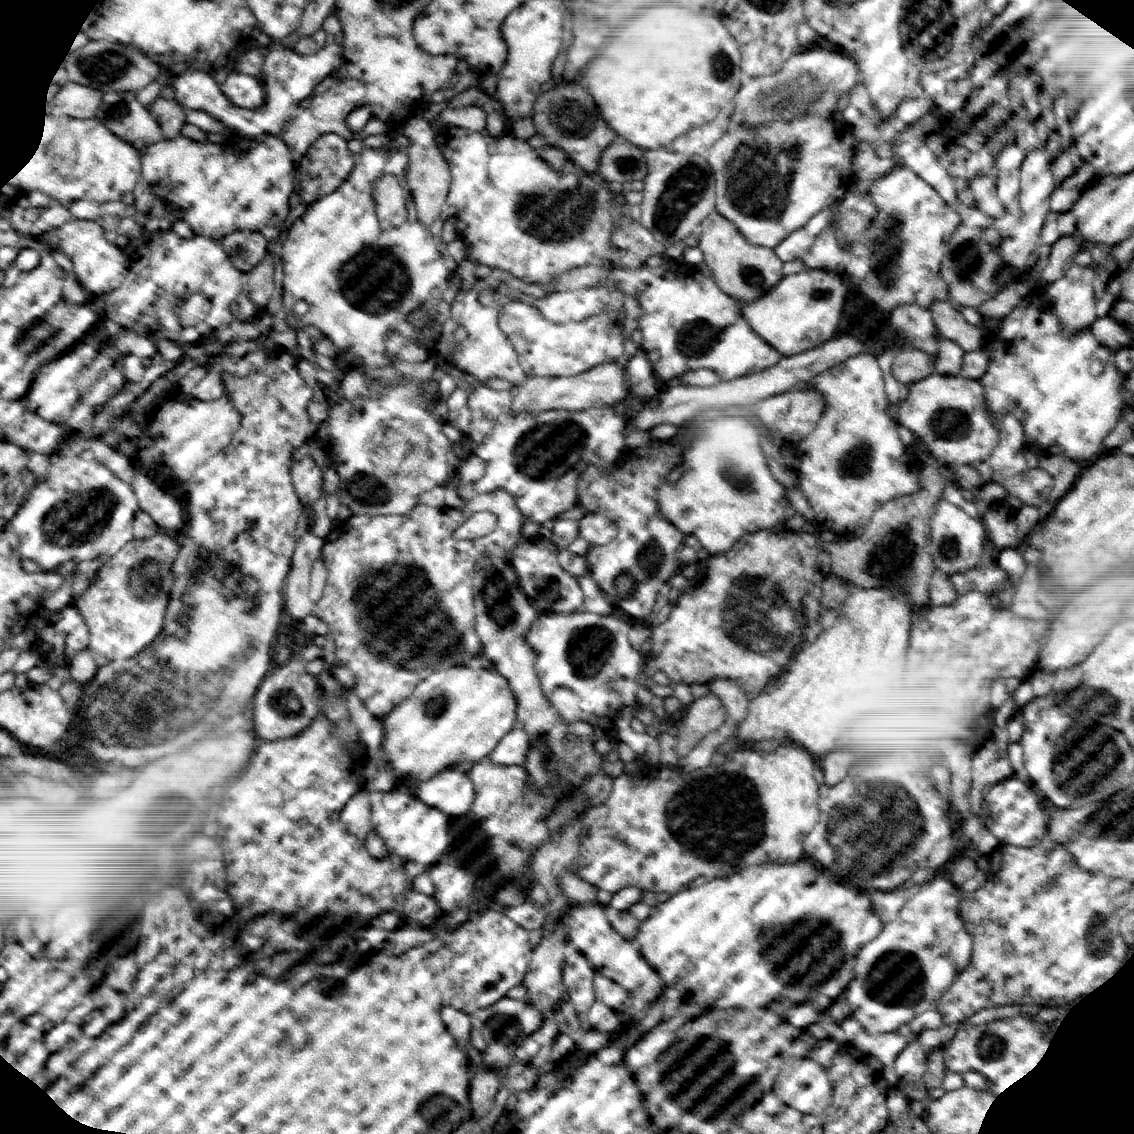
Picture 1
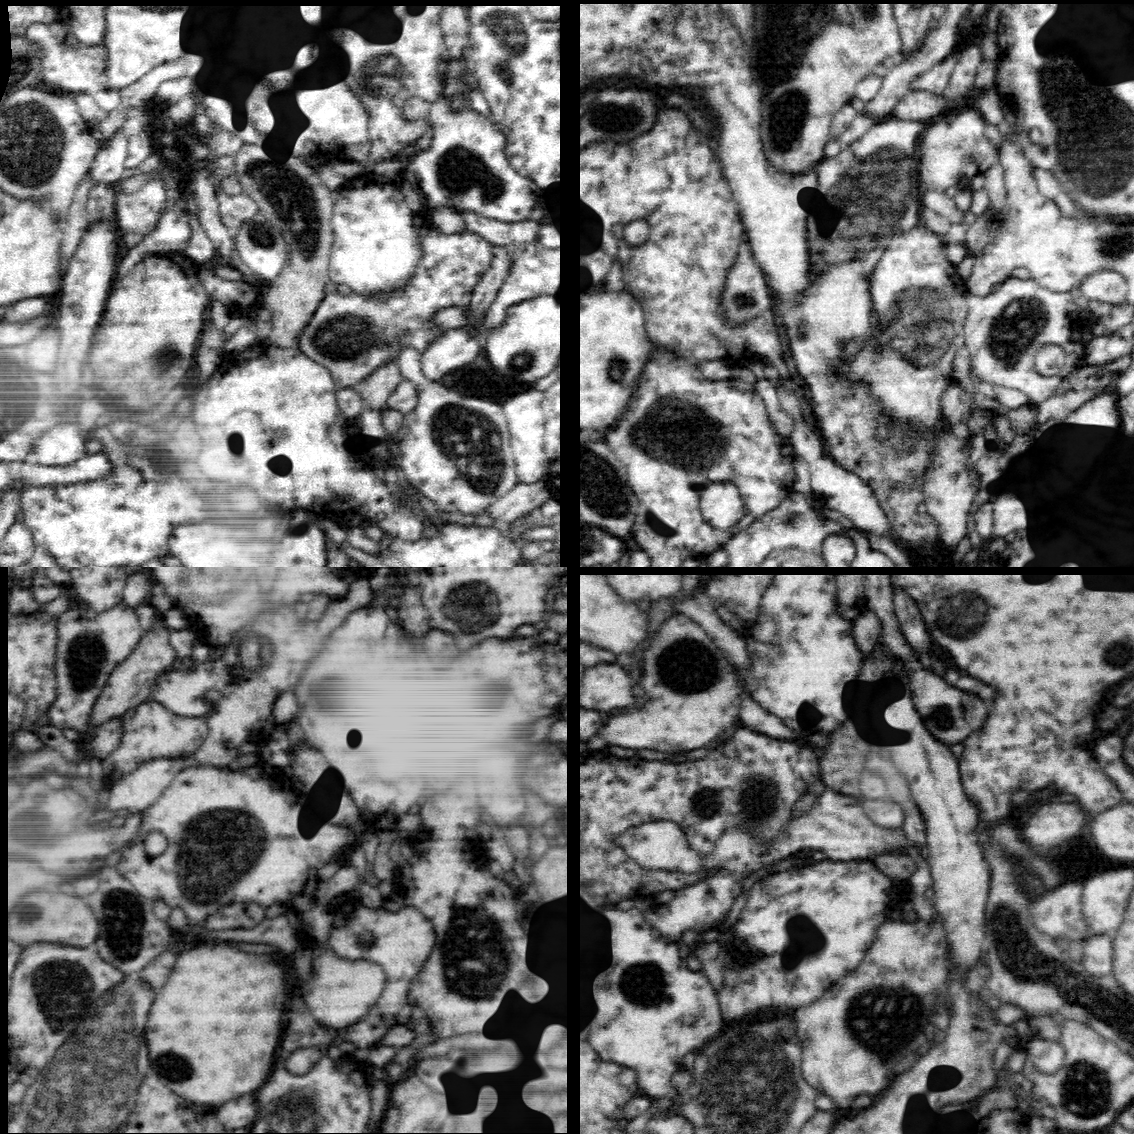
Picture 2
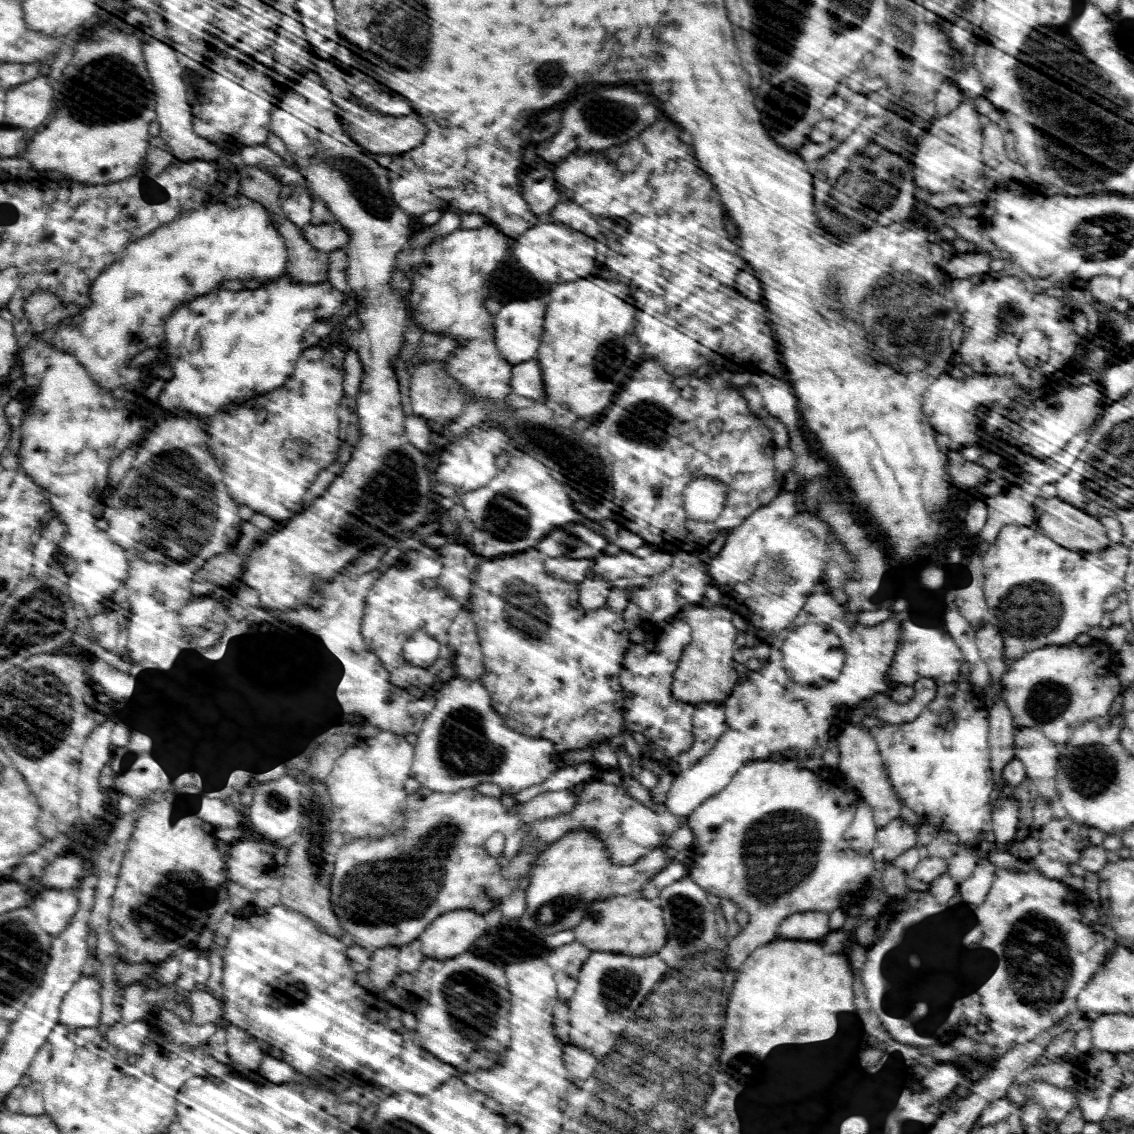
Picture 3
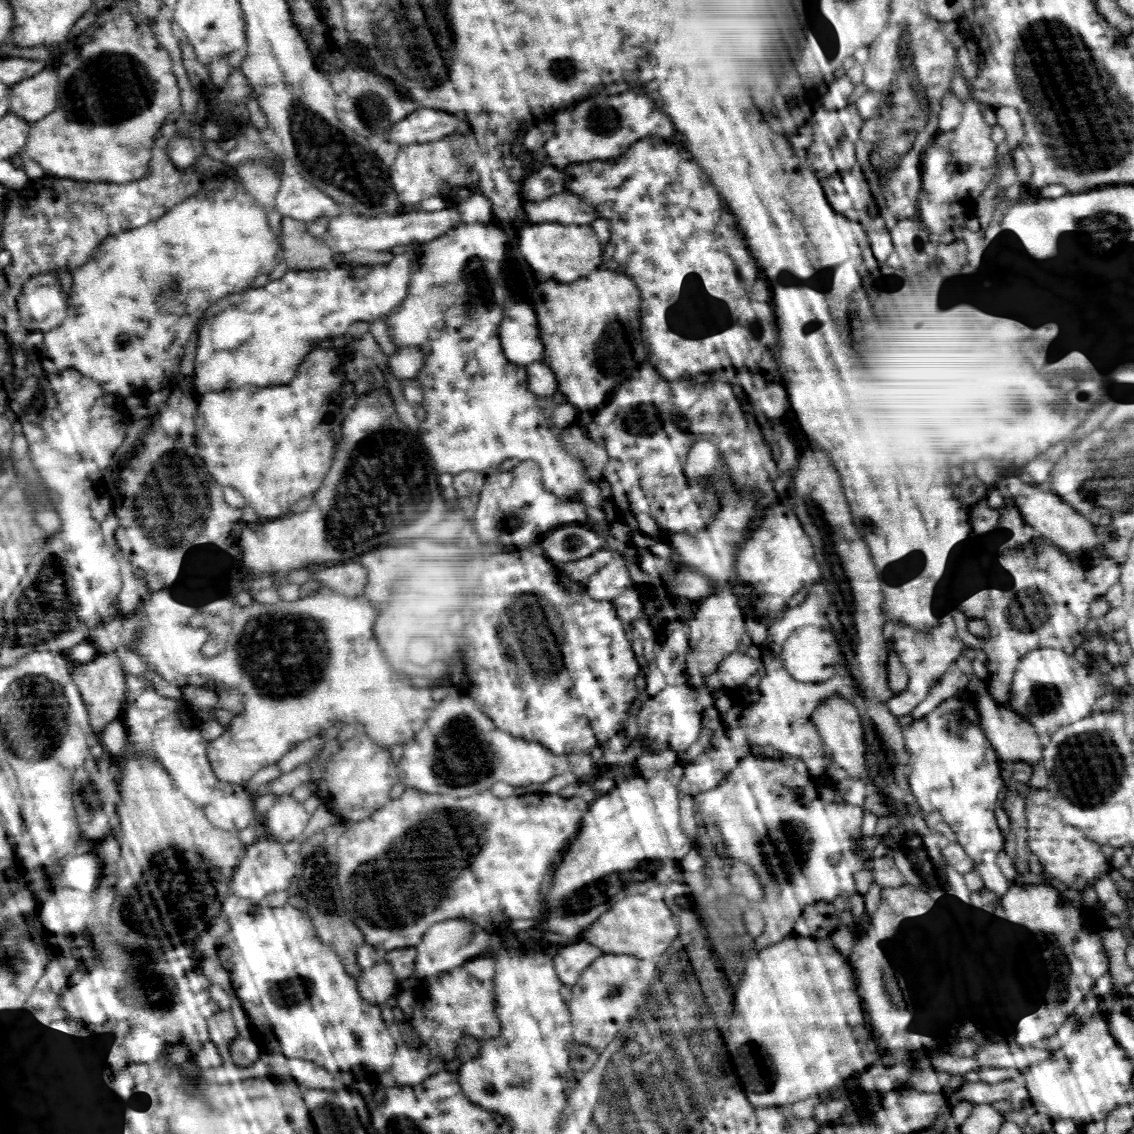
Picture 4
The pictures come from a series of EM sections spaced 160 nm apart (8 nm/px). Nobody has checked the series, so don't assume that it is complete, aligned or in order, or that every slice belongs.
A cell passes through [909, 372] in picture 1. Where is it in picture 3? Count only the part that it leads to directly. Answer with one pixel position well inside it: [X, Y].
[383, 969]

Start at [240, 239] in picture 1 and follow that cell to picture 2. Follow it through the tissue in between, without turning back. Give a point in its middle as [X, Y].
[441, 647]

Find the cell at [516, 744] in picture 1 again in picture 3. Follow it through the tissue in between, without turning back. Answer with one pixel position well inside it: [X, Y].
[526, 380]

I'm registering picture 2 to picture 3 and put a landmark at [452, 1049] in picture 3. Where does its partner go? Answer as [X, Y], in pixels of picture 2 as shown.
[445, 487]

